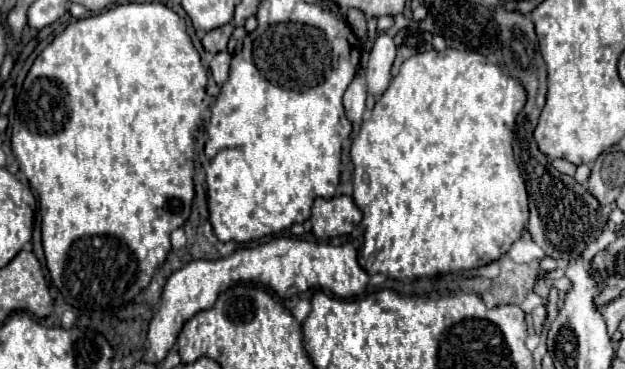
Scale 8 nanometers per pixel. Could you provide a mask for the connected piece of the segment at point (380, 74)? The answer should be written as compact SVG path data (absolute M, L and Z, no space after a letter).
M382 33L370 53L370 61L366 67L366 79L368 79L368 93L372 93L376 99L386 91L391 82L391 69L396 57L396 45L390 35Z

